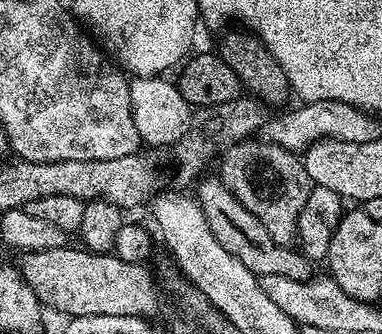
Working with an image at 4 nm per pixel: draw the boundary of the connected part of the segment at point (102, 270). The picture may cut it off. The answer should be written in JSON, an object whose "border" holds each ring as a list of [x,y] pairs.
{"border":[[[66,246],[51,248],[38,252],[26,251],[19,263],[21,277],[31,286],[31,290],[46,309],[54,308],[57,312],[66,312],[66,317],[94,316],[95,314],[119,314],[120,316],[139,316],[153,318],[161,308],[161,292],[159,280],[144,263],[123,262],[116,254],[107,252],[90,252],[84,247]]]}

